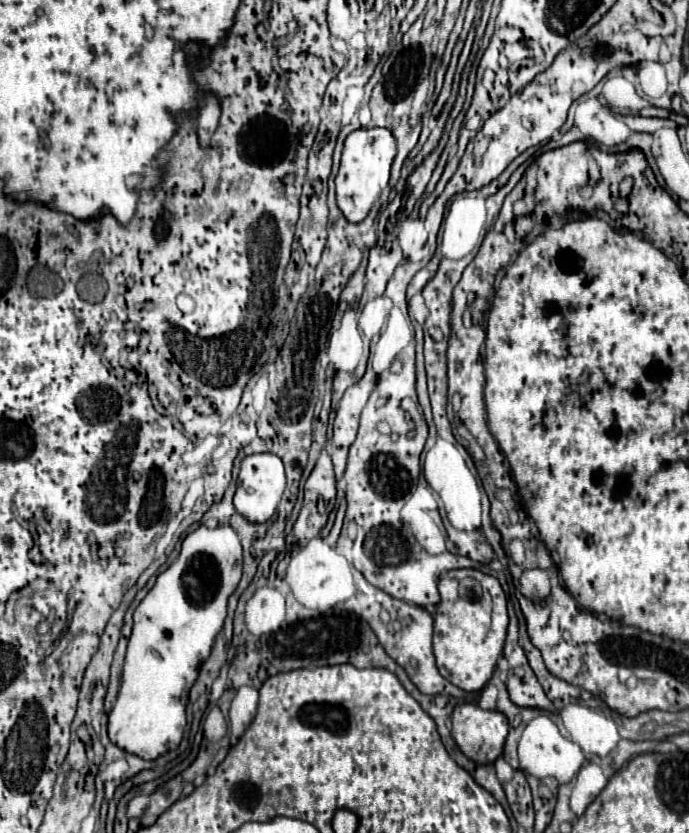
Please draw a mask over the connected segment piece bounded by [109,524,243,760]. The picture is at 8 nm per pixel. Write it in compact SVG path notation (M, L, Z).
M201 524L191 532L181 546L179 558L157 576L155 586L147 592L133 612L133 632L127 644L127 656L121 674L117 700L109 712L109 740L125 752L153 760L171 748L177 748L185 728L185 708L189 690L197 678L201 662L209 656L215 636L223 628L227 614L227 598L233 594L241 580L241 540L229 526L207 528Z

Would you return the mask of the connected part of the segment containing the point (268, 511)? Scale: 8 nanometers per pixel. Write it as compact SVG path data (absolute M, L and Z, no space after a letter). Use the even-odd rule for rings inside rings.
M271 452L251 454L251 456L245 456L241 462L241 470L237 478L237 492L235 492L233 502L235 502L237 512L245 516L249 522L265 522L275 514L277 504L283 496L283 490L285 490L285 470L279 456Z

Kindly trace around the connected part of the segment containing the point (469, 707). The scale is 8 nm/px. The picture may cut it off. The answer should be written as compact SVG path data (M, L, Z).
M457 704L455 712L451 714L451 722L453 722L451 736L469 760L477 764L493 764L495 758L501 756L507 730L509 730L509 722L499 710L483 710L475 704Z

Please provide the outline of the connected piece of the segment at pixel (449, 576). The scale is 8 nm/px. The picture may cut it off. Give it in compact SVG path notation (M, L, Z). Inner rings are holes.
M451 570L439 580L441 602L433 624L433 654L445 680L465 692L479 692L491 678L507 634L507 600L497 578L481 570Z

